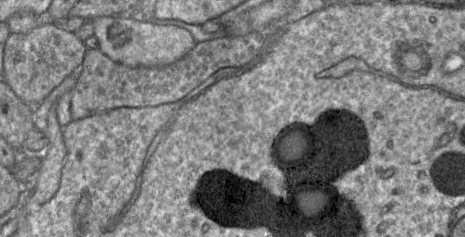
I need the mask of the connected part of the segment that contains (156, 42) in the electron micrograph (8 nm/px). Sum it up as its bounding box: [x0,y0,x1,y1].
[92,16,197,67]

